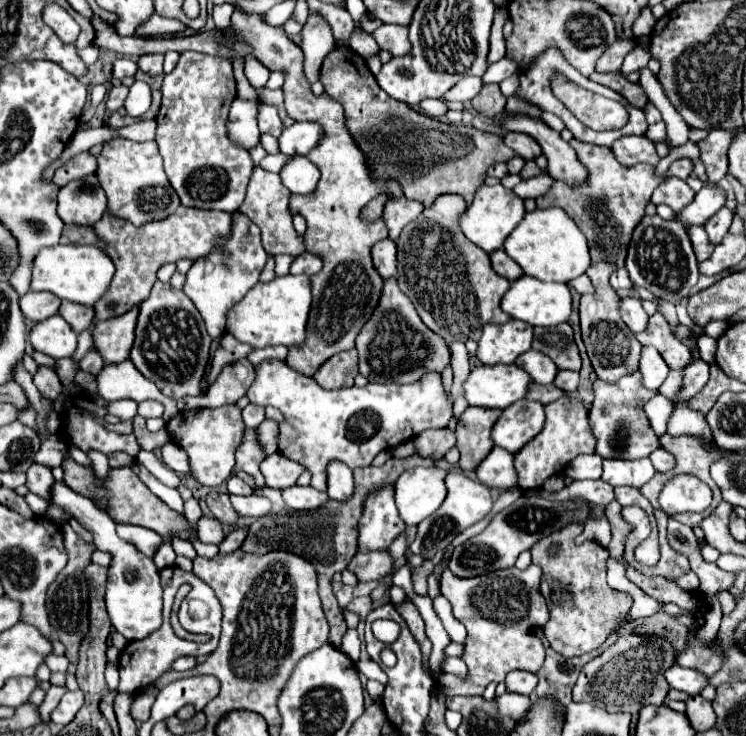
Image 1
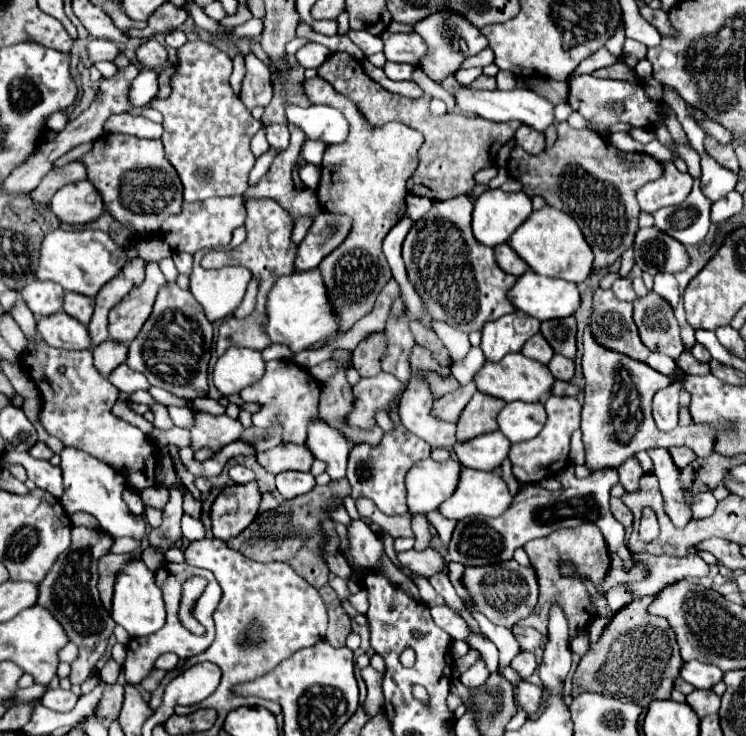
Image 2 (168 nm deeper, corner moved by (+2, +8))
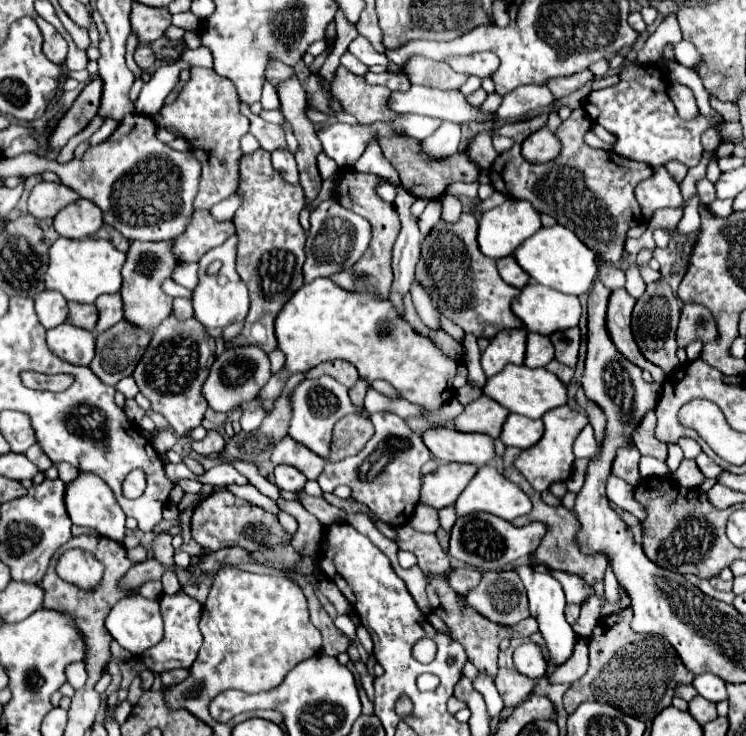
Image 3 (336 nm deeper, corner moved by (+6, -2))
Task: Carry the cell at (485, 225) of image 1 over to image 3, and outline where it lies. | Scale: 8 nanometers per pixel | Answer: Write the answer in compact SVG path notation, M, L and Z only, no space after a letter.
M508 198L502 206L496 206L484 212L478 220L478 246L482 254L498 260L500 256L510 256L516 246L520 246L526 238L530 238L540 228L540 214L532 208L530 202Z

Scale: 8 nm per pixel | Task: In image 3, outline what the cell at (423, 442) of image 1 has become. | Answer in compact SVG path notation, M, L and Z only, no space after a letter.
M466 384L466 386L462 386L462 388L460 388L460 394L458 394L456 398L458 398L458 402L460 402L462 406L466 406L466 404L470 404L472 400L476 400L478 396L482 396L482 390L480 390L480 388L476 388L476 386Z

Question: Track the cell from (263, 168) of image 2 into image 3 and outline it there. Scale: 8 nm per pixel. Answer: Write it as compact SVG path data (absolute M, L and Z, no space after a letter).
M232 194L232 196L228 196L226 200L222 200L222 202L218 202L216 206L212 206L210 208L210 212L218 218L218 220L232 220L232 216L234 216L234 212L240 208L240 194Z

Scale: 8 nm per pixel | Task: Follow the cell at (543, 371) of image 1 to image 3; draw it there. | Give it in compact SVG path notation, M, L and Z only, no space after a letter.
M530 332L526 346L528 348L526 348L526 360L524 360L524 364L528 368L542 368L542 366L546 366L554 358L554 348L552 348L548 336Z

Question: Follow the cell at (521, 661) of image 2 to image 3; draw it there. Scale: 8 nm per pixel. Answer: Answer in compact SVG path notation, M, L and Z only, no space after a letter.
M526 642L514 650L514 666L528 678L540 678L546 674L546 660L540 648L532 642Z

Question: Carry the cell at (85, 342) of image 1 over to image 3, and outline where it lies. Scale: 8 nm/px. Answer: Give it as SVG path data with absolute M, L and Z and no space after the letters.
M58 238L48 252L48 270L44 276L44 284L48 290L60 292L70 302L92 304L100 294L120 292L120 284L122 284L120 270L124 262L126 262L126 254L116 250L108 240Z

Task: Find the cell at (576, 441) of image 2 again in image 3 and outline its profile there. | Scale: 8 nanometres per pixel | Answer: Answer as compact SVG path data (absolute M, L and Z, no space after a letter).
M588 424L576 438L574 442L574 456L576 458L590 458L596 452L596 440L594 440L594 430Z

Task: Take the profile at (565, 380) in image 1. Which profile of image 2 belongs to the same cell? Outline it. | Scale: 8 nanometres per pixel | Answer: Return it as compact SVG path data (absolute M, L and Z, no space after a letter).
M554 354L548 368L550 368L550 372L554 374L556 380L570 380L574 376L574 360L564 358L560 354Z

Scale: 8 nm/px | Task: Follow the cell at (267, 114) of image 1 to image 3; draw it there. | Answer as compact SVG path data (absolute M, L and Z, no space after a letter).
M274 150L272 152L272 164L290 184L298 184L298 166L296 166L296 160L294 160L292 152Z

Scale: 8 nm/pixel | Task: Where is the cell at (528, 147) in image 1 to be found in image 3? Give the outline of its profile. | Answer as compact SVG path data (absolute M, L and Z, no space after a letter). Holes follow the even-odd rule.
M540 128L538 132L530 134L522 142L522 156L526 156L526 160L532 164L550 162L558 156L558 152L560 152L558 138L552 132L548 132L548 128ZM530 156L534 156L534 158L530 158Z

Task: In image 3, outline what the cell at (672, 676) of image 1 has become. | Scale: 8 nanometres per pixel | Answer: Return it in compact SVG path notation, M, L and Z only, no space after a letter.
M700 674L700 676L696 676L694 682L692 682L692 686L696 688L696 692L700 696L704 696L710 702L726 700L726 682L722 682L714 674Z

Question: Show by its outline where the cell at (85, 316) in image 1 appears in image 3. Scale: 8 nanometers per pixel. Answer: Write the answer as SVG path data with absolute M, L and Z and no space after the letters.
M68 302L68 324L74 324L82 330L94 332L96 322L98 322L98 310L94 304L80 304L80 302Z

